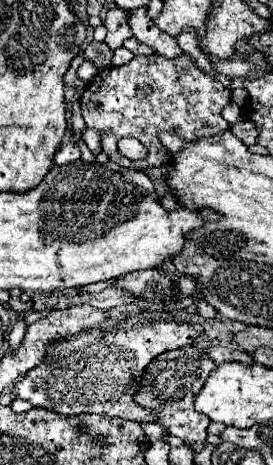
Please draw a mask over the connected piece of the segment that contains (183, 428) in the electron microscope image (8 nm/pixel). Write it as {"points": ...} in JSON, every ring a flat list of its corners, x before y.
{"points":[[188,346,188,348,178,348,178,350,168,350,166,354,160,354,146,370,144,376,144,386,136,394,136,402,140,406,158,410,158,418,162,418,162,426,170,430,170,434,176,434,182,438,188,446,192,442,202,442,206,440,206,428,210,420,204,414,198,414,192,406,194,394,204,386,206,378,214,370,212,358,206,354,206,350,198,346]]}

